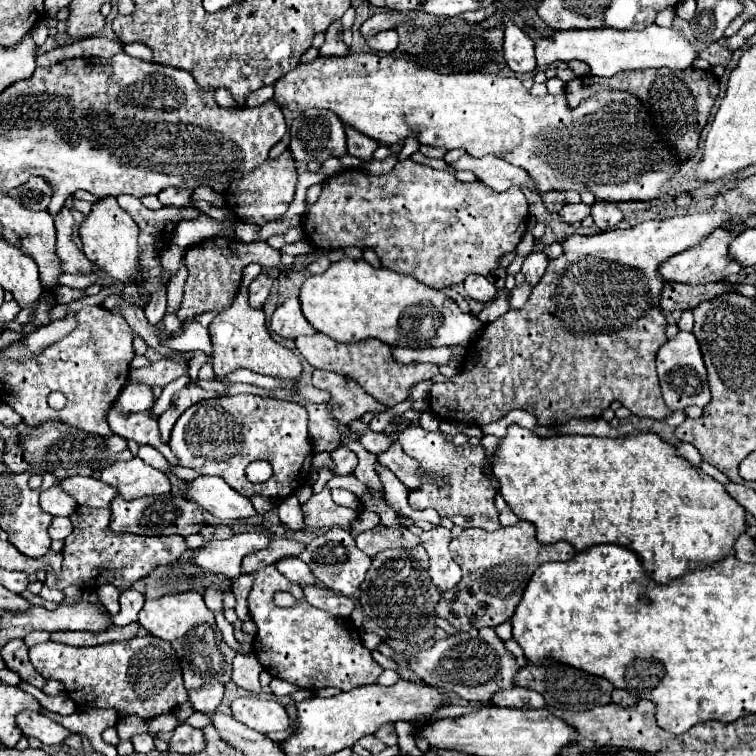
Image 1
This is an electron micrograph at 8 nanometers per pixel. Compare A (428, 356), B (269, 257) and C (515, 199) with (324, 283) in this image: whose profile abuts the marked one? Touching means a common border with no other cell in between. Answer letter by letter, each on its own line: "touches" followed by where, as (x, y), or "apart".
A: touches (421, 347)
B: apart
C: touches (410, 277)

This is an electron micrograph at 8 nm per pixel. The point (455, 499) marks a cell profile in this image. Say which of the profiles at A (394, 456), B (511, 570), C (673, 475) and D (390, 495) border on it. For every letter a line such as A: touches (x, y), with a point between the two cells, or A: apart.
A: touches (416, 463)
B: touches (482, 529)
C: touches (494, 474)
D: touches (419, 509)

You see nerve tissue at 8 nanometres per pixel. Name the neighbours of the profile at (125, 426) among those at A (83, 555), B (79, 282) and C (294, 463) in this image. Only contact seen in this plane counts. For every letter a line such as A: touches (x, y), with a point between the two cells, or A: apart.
A: apart
B: apart
C: touches (174, 453)

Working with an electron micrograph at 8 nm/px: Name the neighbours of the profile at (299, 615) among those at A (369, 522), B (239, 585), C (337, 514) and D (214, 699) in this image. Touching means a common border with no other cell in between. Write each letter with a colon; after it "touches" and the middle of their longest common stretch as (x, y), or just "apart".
A: apart
B: touches (249, 594)
C: apart
D: apart

